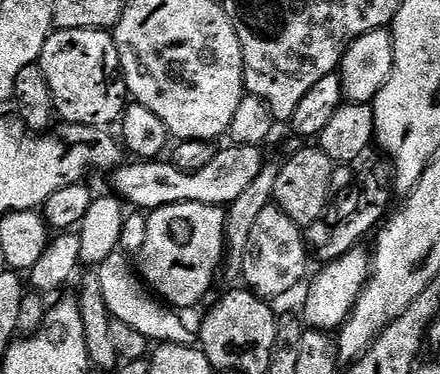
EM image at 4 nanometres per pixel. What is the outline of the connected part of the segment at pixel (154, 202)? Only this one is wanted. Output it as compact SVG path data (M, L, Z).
M233 144L222 150L214 151L211 162L194 172L184 172L179 170L172 162L160 164L160 159L141 160L133 162L137 164L122 163L112 169L113 176L112 191L126 205L137 210L152 210L162 208L168 204L186 204L195 202L196 204L215 204L218 206L228 206L259 178L263 161L261 161L262 149L255 144Z

